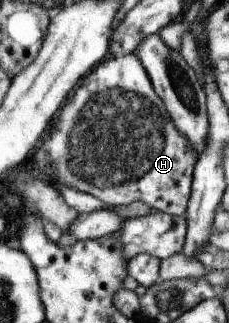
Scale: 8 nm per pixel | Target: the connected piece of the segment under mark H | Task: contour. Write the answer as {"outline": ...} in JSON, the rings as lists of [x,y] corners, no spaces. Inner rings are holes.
{"outline":[[[108,54],[62,105],[29,166],[47,182],[76,187],[108,206],[141,201],[153,211],[183,216],[198,156],[189,139],[177,132],[137,55],[117,58]],[[47,172],[51,172],[50,179]]]}

